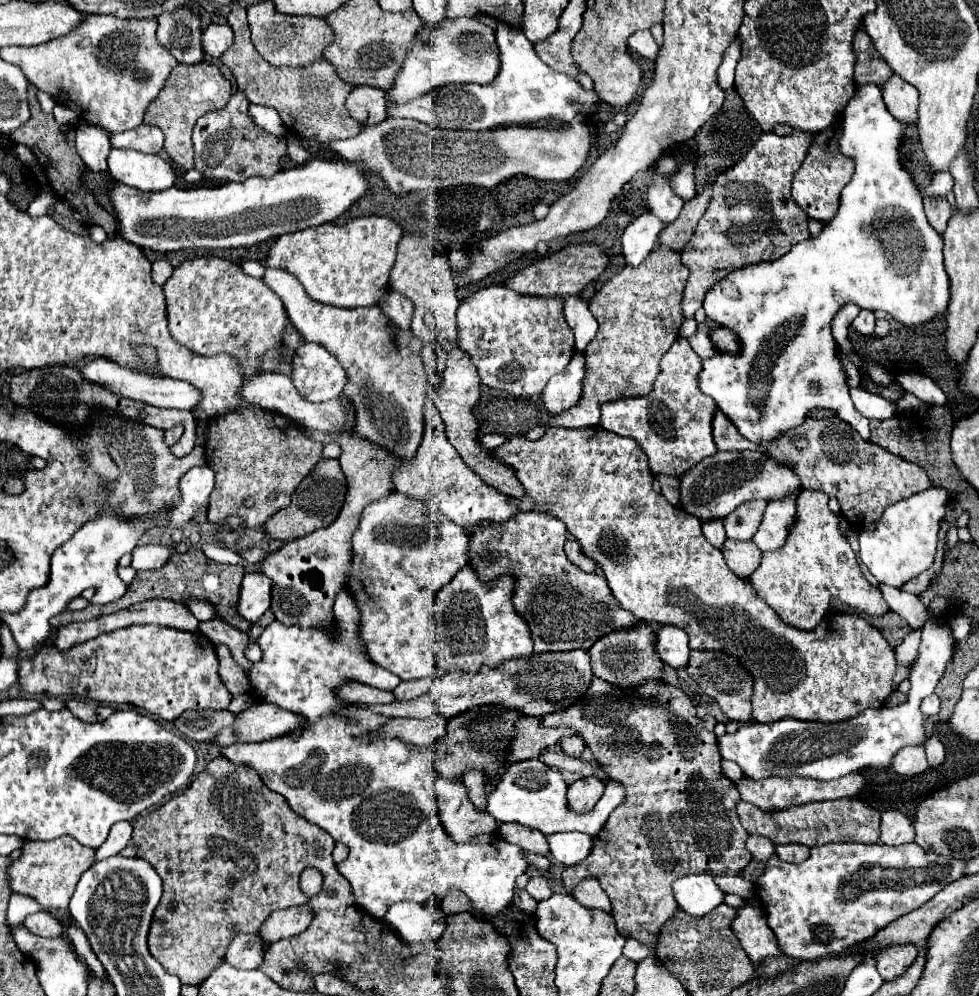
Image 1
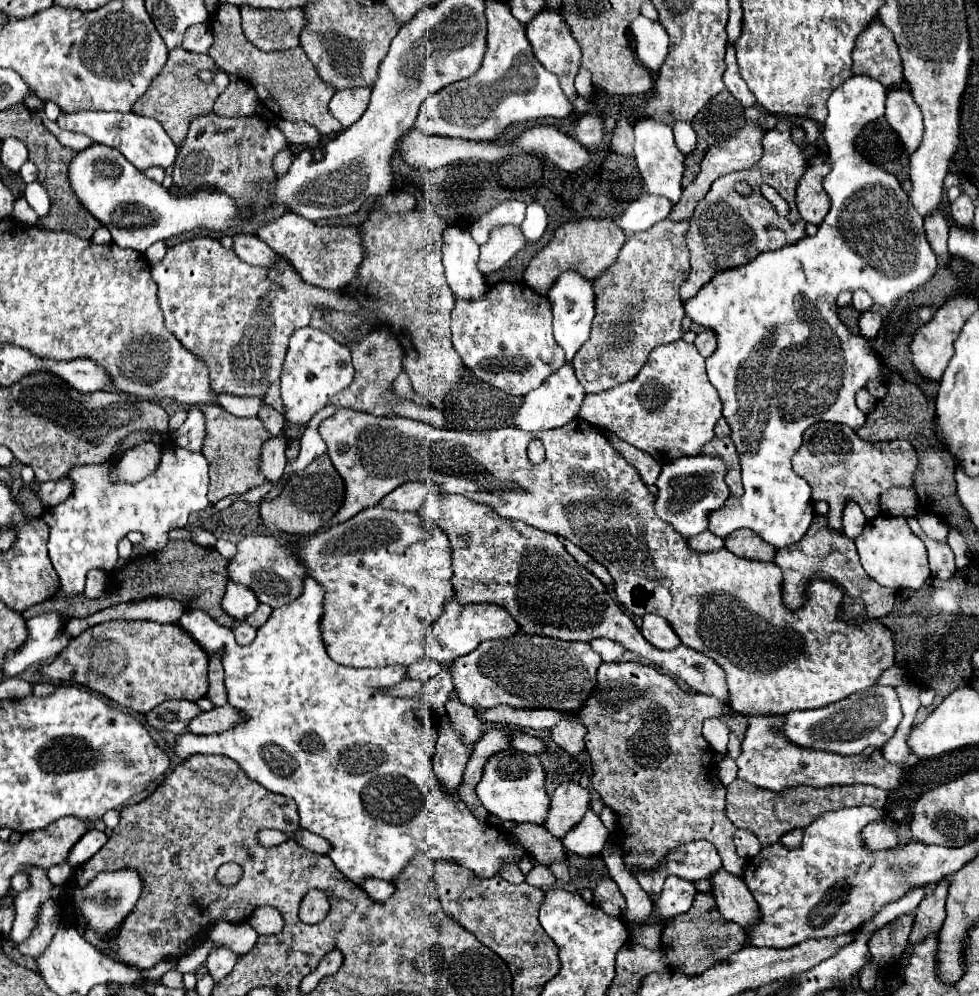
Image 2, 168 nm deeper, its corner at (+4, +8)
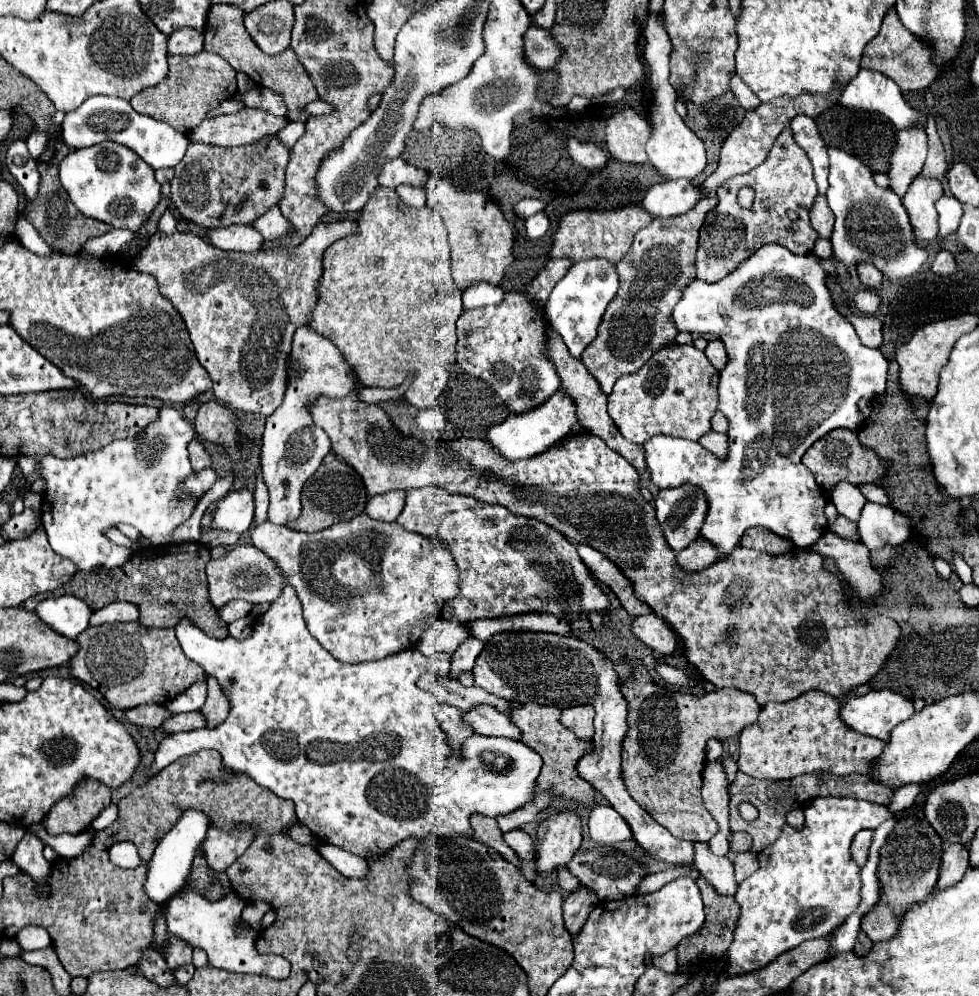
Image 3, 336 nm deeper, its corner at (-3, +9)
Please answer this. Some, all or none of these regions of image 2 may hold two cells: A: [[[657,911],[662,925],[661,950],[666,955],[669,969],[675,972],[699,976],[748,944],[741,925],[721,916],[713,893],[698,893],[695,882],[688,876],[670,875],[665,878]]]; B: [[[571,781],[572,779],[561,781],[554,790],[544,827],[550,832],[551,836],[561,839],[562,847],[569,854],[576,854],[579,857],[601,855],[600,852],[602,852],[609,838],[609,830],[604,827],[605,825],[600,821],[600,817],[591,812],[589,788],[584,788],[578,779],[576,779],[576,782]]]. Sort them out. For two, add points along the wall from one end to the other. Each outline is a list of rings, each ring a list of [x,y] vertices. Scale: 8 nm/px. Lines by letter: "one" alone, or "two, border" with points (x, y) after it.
A: two, border (698, 893), (688, 909), (683, 913), (673, 915), (662, 926)
B: two, border (590, 809), (576, 823), (561, 838)

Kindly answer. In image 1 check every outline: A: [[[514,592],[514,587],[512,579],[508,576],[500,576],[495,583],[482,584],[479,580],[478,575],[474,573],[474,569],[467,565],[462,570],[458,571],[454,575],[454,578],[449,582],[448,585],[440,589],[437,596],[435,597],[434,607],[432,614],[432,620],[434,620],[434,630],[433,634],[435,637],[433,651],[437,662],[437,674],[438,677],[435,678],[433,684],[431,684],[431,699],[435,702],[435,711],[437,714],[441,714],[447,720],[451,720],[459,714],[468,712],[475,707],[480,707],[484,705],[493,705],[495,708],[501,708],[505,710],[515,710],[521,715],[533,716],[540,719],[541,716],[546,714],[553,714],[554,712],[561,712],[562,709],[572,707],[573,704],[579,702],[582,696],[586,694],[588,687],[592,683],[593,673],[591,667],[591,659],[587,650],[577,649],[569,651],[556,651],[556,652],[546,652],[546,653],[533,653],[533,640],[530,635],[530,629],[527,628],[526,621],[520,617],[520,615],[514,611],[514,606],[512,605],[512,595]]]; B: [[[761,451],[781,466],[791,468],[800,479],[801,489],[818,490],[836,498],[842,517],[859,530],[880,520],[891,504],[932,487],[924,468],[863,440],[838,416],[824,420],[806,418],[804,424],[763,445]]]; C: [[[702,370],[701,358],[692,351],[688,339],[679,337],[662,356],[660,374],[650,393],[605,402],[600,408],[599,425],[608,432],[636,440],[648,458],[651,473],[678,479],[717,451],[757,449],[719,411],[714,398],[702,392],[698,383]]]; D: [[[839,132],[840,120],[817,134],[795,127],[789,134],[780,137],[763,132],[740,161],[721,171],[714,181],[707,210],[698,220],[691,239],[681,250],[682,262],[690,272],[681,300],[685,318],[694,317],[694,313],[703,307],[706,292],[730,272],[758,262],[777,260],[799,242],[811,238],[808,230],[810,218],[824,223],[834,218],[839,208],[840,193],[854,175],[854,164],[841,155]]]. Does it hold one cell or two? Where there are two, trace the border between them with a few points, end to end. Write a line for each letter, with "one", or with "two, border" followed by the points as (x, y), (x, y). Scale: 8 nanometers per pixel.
A: two, border (534, 654), (508, 658), (494, 666), (483, 664), (476, 670), (453, 669), (438, 674)
B: one
C: two, border (718, 411), (714, 414), (712, 420), (712, 437), (718, 450)
D: two, border (815, 134), (803, 161), (794, 172), (790, 187), (791, 198), (809, 218)

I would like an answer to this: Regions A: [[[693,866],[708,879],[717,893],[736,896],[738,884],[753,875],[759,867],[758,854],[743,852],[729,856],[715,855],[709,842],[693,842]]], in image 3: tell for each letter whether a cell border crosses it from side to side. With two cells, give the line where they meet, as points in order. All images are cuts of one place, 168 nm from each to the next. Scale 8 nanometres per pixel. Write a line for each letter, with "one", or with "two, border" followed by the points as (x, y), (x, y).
A: two, border (731, 857), (734, 881), (737, 884)

